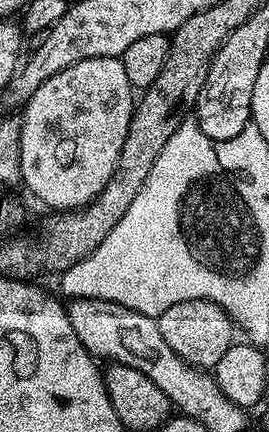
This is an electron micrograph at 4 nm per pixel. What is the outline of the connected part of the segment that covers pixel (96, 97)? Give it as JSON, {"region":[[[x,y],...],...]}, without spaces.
{"region":[[[100,56],[99,58],[80,60],[67,66],[67,70],[47,78],[47,82],[43,82],[43,86],[39,86],[39,90],[35,90],[35,94],[24,105],[25,117],[20,117],[19,120],[21,126],[21,178],[24,187],[29,187],[49,207],[49,210],[76,210],[92,202],[107,186],[107,182],[117,165],[117,159],[121,156],[121,147],[127,138],[129,123],[133,117],[134,103],[135,90],[127,82],[127,70],[123,70],[123,62],[116,56]]]}

